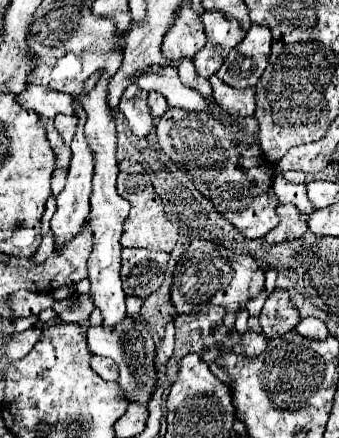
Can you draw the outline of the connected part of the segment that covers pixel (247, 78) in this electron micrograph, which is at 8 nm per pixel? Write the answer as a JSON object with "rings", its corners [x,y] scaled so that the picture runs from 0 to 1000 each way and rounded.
{"rings":[[[743,55],[726,87],[673,123],[637,174],[684,201],[743,201],[767,183],[791,128],[802,78],[785,59]]]}

